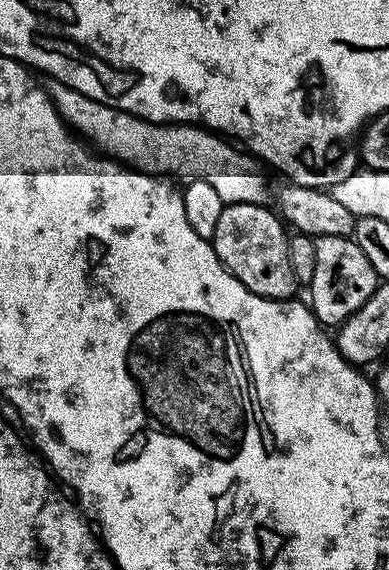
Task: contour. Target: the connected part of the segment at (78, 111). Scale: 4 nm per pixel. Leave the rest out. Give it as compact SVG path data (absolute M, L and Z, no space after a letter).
M50 80L48 84L49 97L65 124L104 156L120 161L130 169L138 169L141 173L152 173L166 179L182 177L182 182L185 183L211 183L211 187L219 191L219 199L223 199L226 205L265 205L268 197L270 200L271 189L265 186L265 177L261 174L262 166L258 158L242 151L224 136L199 125L144 121L127 111L107 107L107 103L99 103L67 87L61 81Z

